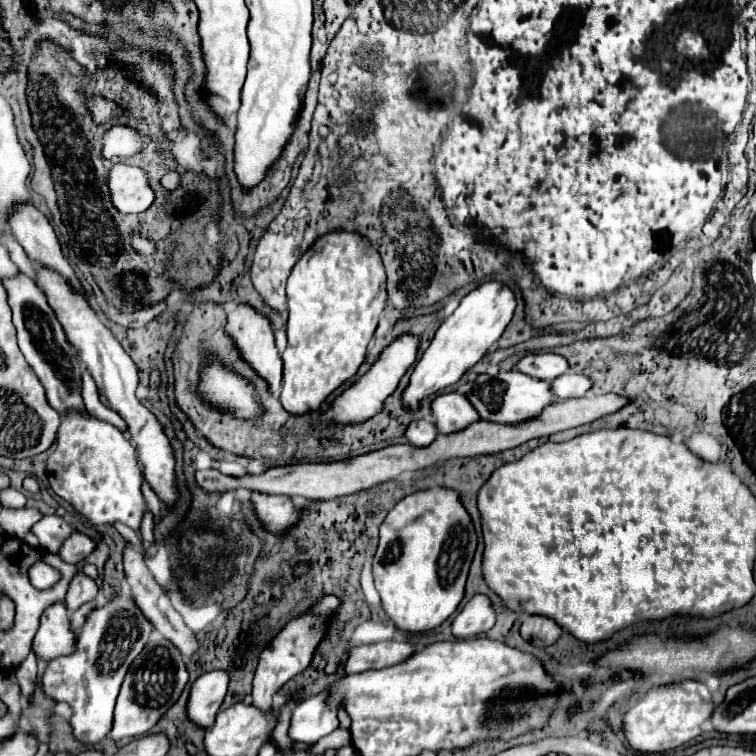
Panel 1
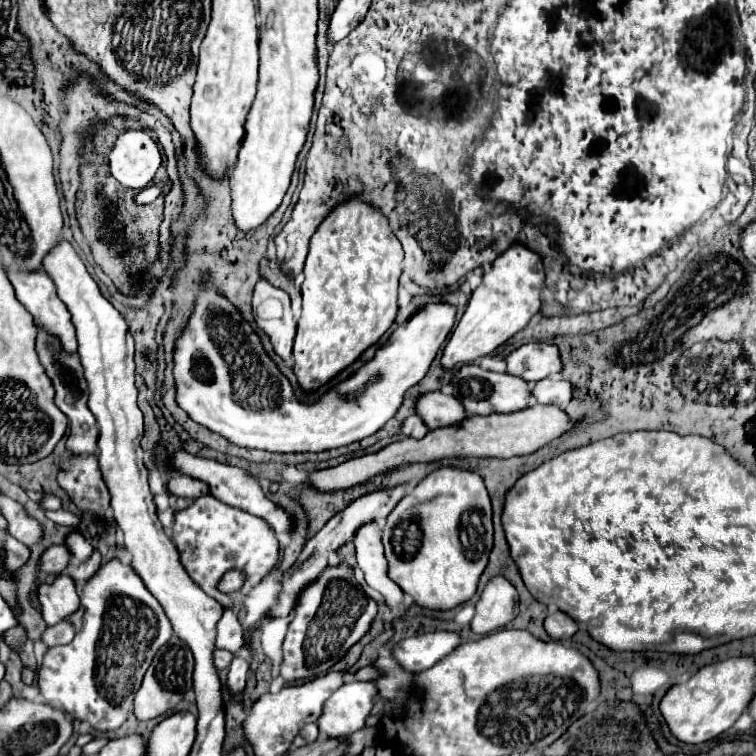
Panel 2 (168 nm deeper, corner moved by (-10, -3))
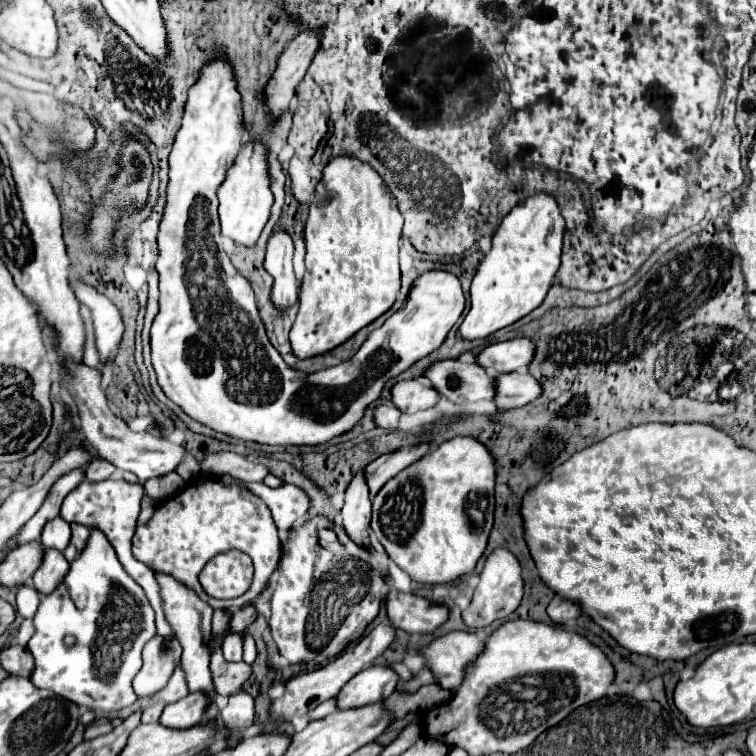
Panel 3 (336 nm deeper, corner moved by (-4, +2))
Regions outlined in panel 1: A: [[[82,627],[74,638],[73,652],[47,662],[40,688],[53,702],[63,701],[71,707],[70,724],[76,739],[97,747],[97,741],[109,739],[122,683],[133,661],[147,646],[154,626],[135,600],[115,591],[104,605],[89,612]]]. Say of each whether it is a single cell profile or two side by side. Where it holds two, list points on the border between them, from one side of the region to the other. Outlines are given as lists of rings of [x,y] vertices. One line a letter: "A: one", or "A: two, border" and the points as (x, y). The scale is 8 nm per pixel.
A: one

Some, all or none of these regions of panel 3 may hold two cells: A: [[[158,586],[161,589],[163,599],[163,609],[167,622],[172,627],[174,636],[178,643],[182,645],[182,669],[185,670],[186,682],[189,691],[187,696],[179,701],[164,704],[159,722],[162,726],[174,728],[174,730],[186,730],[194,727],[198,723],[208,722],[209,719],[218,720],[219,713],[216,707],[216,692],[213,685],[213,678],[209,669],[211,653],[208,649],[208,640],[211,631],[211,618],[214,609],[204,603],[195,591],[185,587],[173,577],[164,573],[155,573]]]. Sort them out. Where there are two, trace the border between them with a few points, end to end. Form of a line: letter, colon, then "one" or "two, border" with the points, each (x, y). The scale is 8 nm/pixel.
A: two, border (190, 692), (200, 690), (209, 699), (205, 706), (203, 721)

